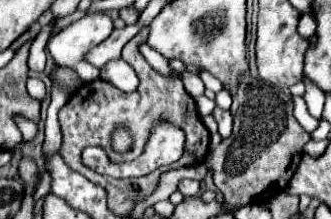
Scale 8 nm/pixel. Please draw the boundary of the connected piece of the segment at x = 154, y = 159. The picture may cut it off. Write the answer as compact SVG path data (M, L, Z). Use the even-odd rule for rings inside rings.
M160 123L158 127L152 129L150 141L146 143L144 153L138 159L122 165L110 161L110 177L126 179L148 175L150 171L162 165L178 161L182 157L182 151L184 151L184 131L170 123Z

